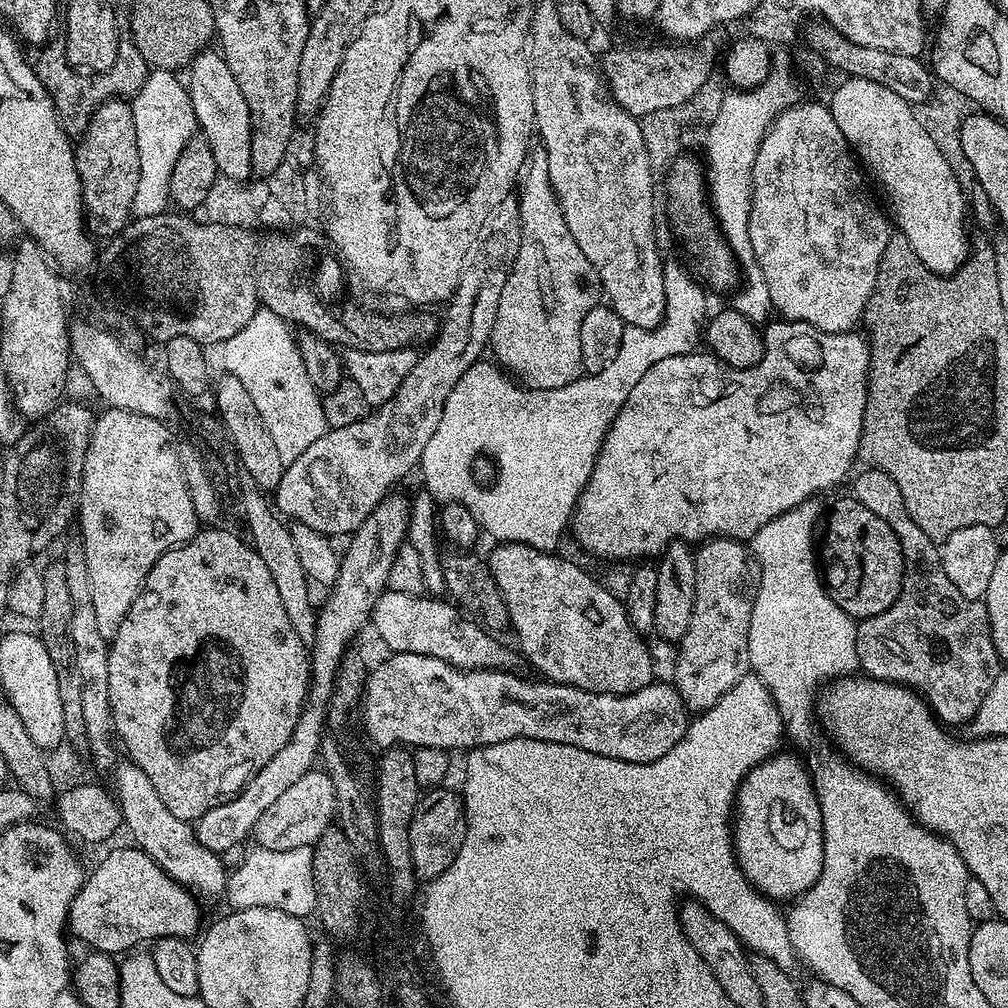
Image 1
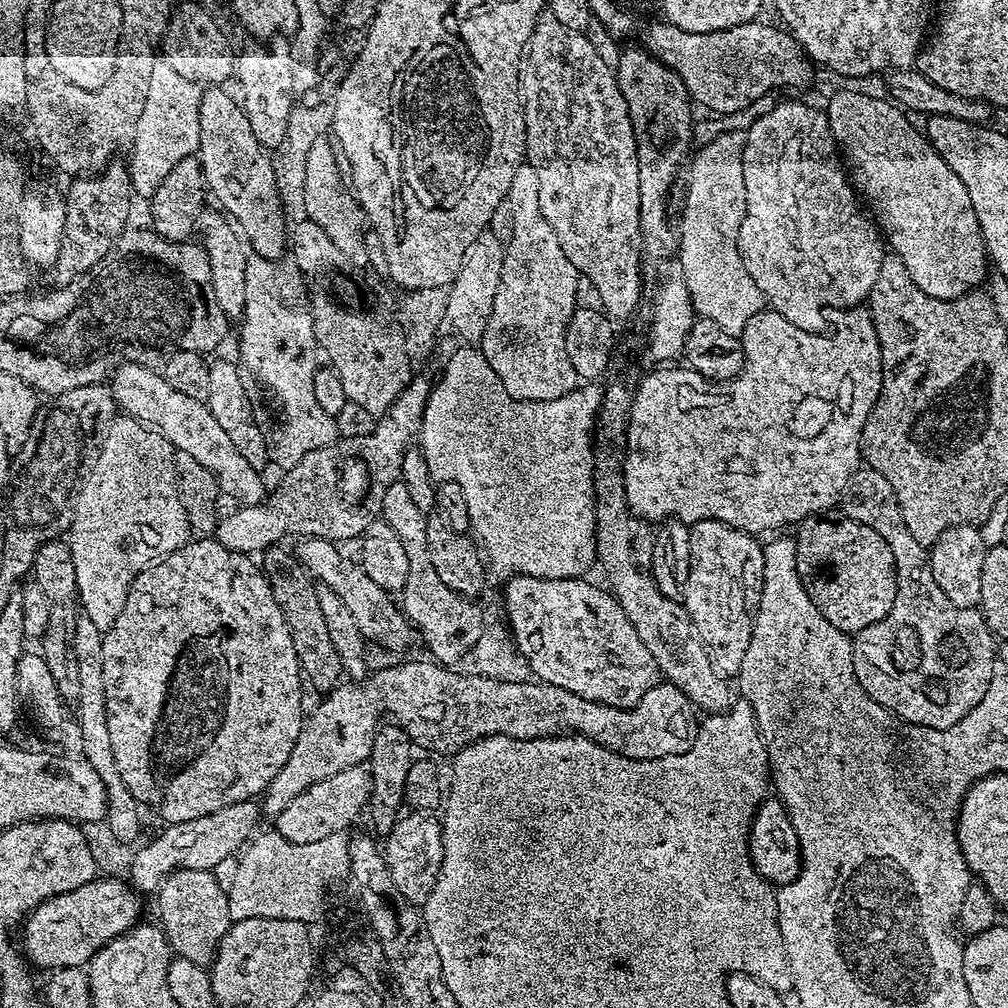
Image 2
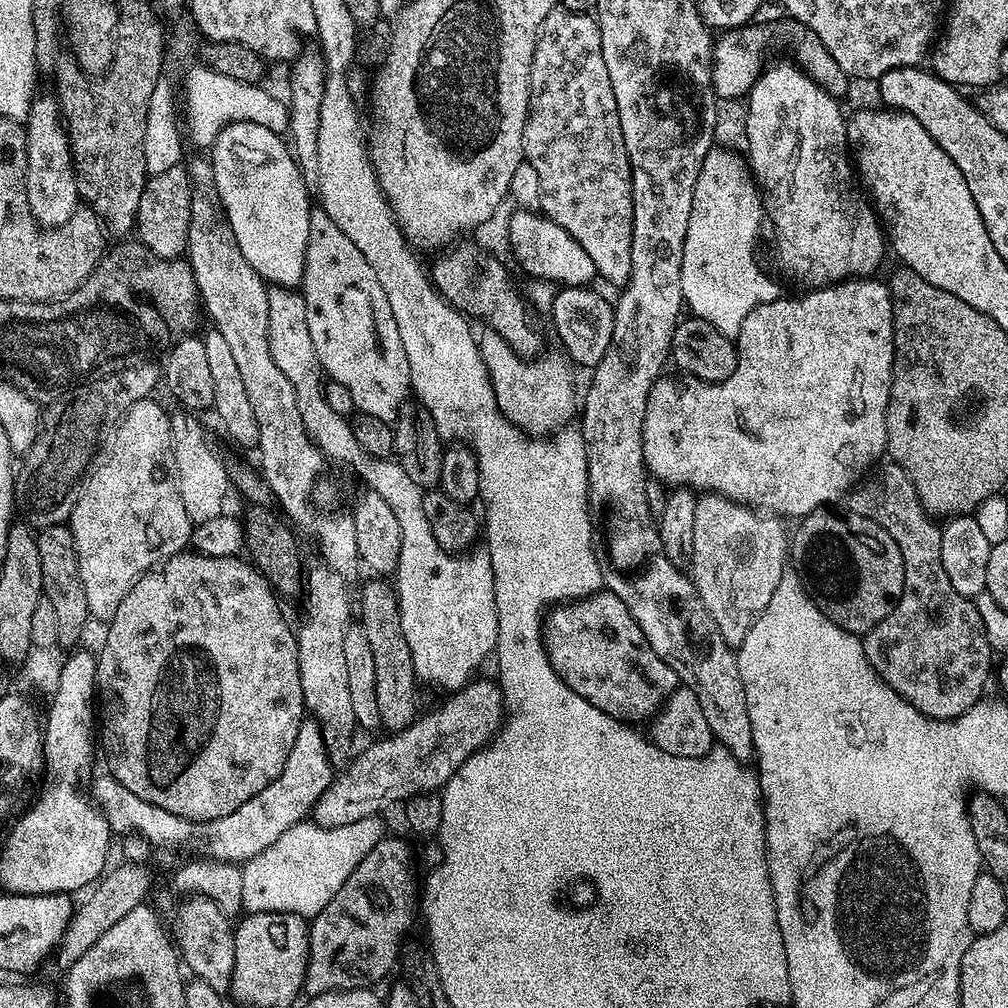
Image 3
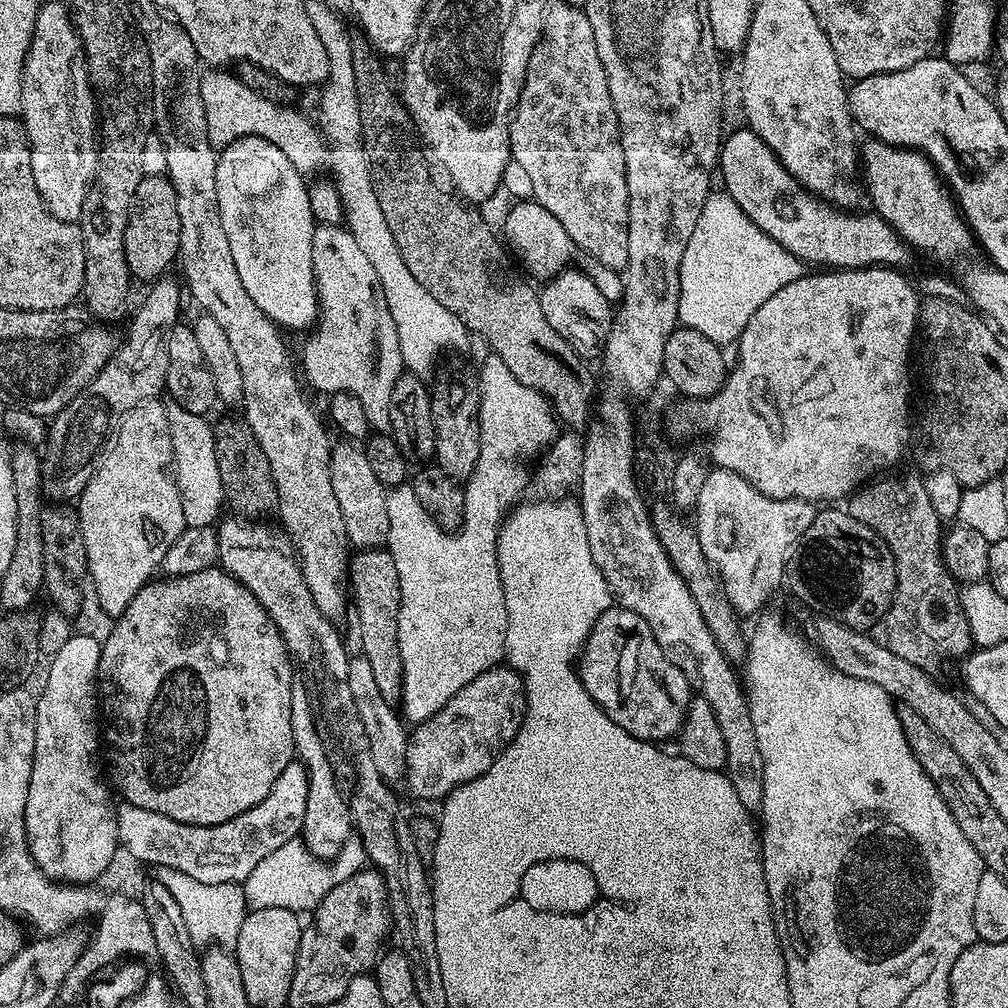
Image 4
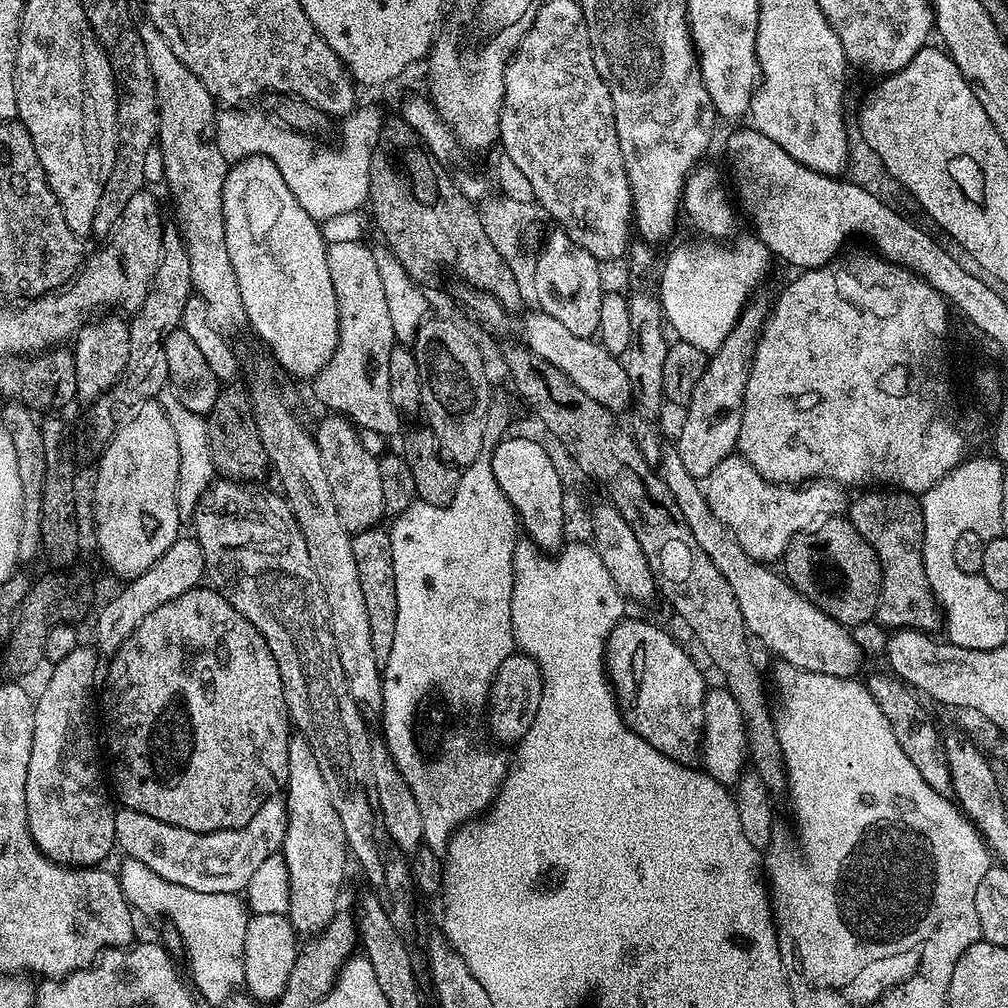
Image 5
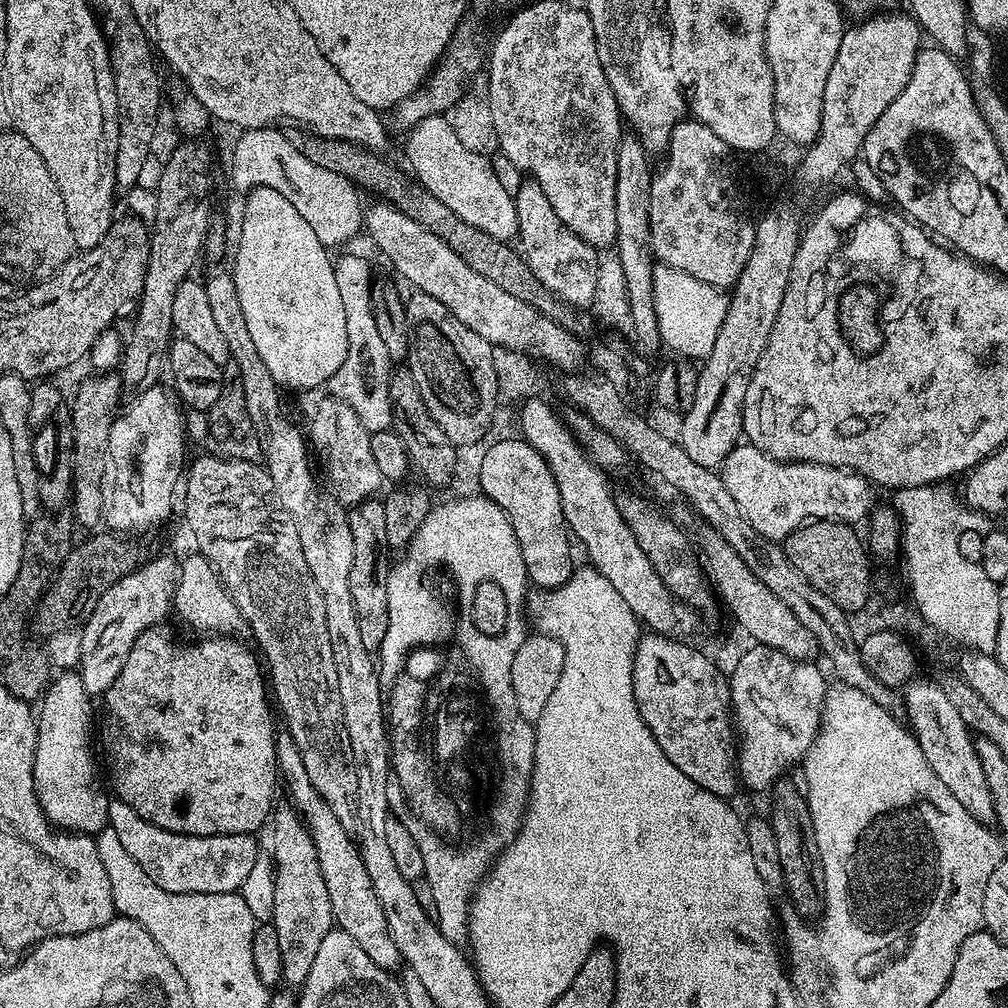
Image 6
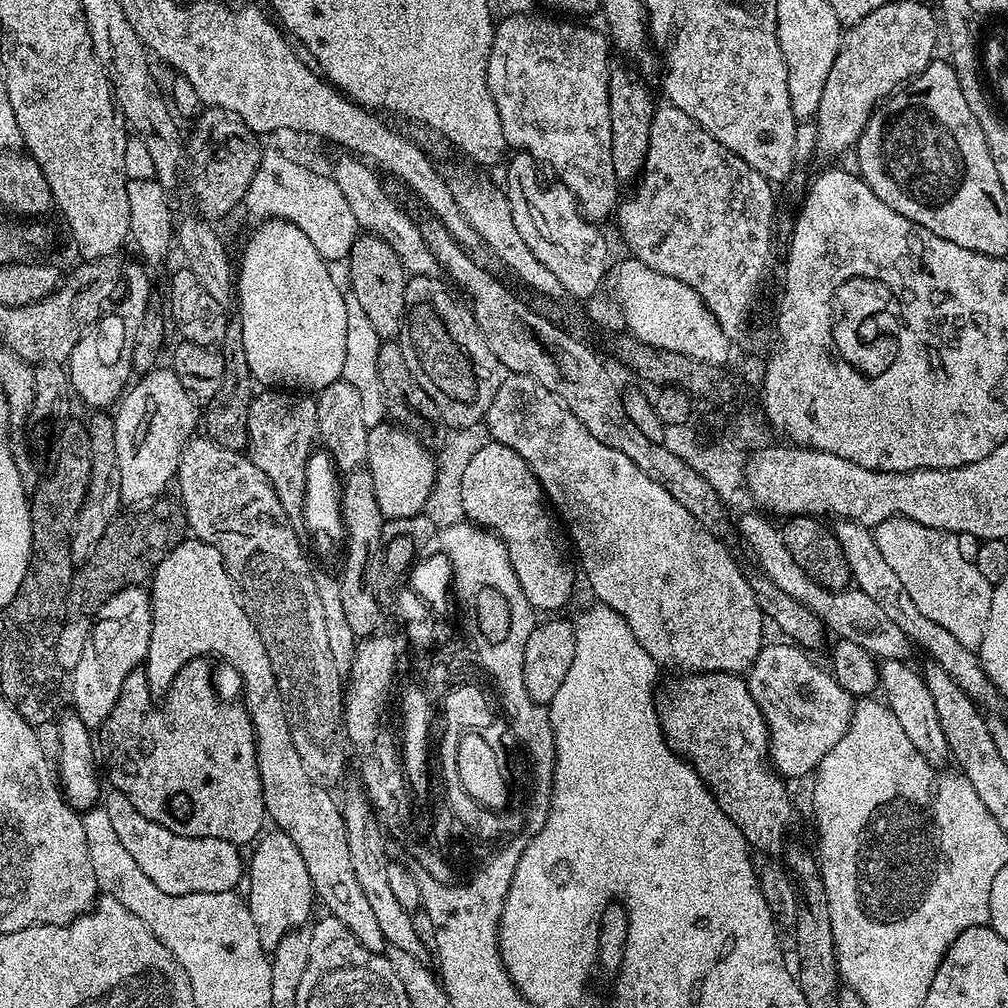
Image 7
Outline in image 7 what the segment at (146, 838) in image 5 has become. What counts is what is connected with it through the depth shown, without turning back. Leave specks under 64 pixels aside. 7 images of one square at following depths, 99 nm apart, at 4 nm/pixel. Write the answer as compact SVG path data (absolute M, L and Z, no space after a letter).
M115 790L109 791L109 793L109 796L107 793L107 795L103 797L102 806L106 810L107 816L110 817L110 826L114 830L114 834L118 834L118 842L122 842L123 848L126 849L131 856L133 856L134 862L138 862L138 870L142 870L142 874L146 874L146 878L150 878L150 882L154 882L154 886L158 886L158 890L166 890L166 894L174 894L175 896L178 894L218 894L219 892L233 891L233 889L237 887L235 884L238 883L239 880L241 883L242 877L246 872L246 864L243 859L240 861L241 849L237 847L237 845L231 844L230 842L222 842L222 838L190 838L189 836L183 836L182 834L174 834L174 830L166 830L166 826L158 826L158 822L150 822L150 818L146 818L146 814L138 814L138 810L134 810L134 805L130 803L130 798L126 798L126 794L122 794L121 792Z

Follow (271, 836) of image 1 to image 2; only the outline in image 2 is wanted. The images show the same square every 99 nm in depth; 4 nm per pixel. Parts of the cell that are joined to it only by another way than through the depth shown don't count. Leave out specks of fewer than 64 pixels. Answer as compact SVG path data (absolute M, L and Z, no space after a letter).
M355 764L338 774L330 774L330 778L322 778L314 782L294 802L286 806L274 818L275 831L292 841L318 842L318 838L330 838L330 834L347 833L348 827L367 809L368 800L372 796L372 774L367 767Z

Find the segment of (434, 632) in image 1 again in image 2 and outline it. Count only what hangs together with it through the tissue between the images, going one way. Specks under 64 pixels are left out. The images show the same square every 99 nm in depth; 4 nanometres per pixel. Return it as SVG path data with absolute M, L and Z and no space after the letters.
M306 536L295 541L294 555L298 557L300 563L304 565L321 583L334 590L342 602L352 614L354 620L362 630L362 634L369 641L377 640L380 644L392 643L396 648L404 648L414 636L414 628L406 619L403 611L398 607L393 597L374 578L370 578L364 573L363 567L355 559L340 553L341 545L334 540L327 540L321 536Z

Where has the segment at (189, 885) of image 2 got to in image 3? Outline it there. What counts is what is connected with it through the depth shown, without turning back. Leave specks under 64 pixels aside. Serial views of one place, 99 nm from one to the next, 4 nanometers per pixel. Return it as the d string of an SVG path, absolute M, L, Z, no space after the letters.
M189 895L184 905L175 909L176 914L176 932L174 928L174 943L180 953L180 959L183 967L197 980L202 980L207 985L212 986L214 990L221 994L227 993L232 987L232 975L234 974L234 924L229 913L218 907L210 898L205 896Z

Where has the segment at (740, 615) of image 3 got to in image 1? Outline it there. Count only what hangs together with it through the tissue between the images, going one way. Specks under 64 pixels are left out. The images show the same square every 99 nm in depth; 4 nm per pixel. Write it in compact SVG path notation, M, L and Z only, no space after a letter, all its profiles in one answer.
M723 538L703 541L695 549L694 559L696 562L694 614L690 618L690 630L686 630L686 634L678 641L680 653L676 656L674 687L684 700L684 705L690 710L705 710L715 706L740 679L749 675L750 614L754 610L754 602L760 589L760 565L741 541Z

